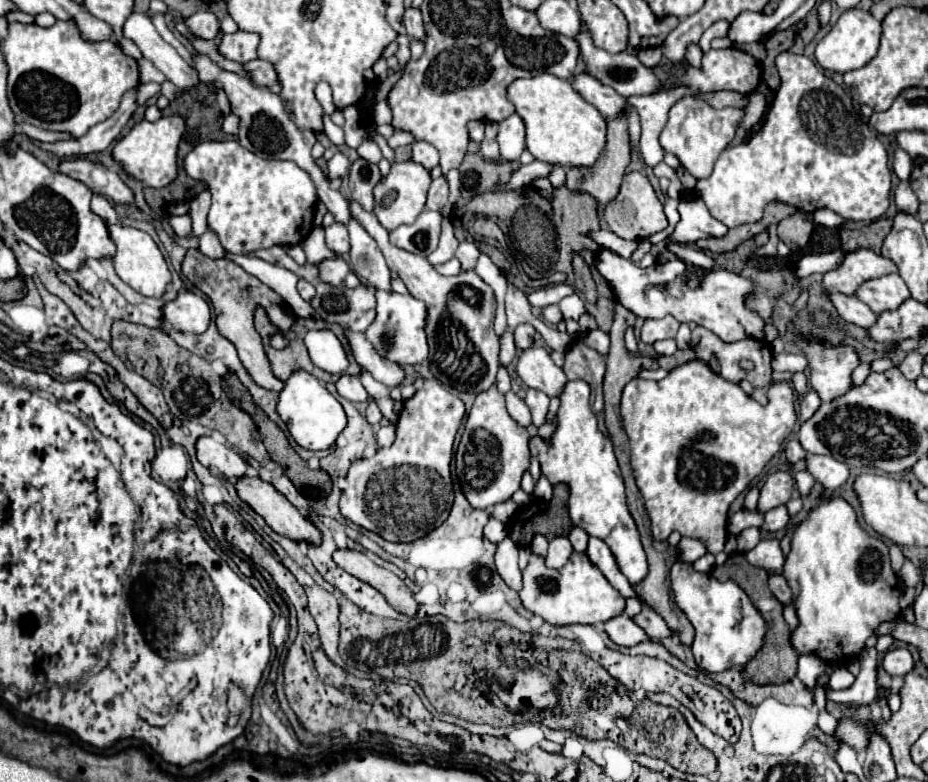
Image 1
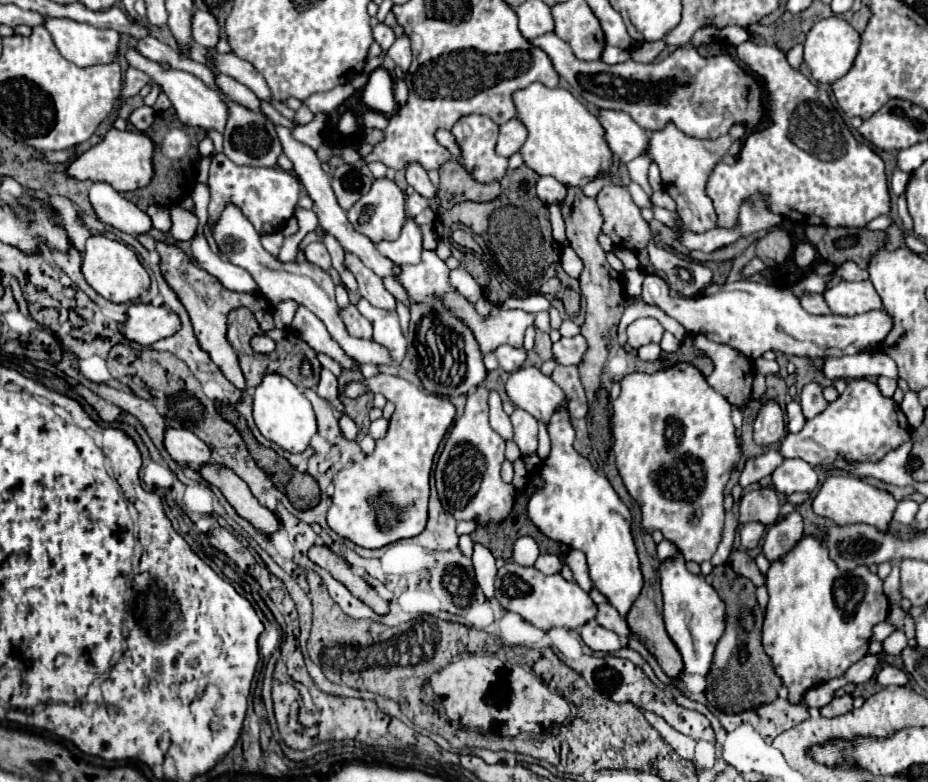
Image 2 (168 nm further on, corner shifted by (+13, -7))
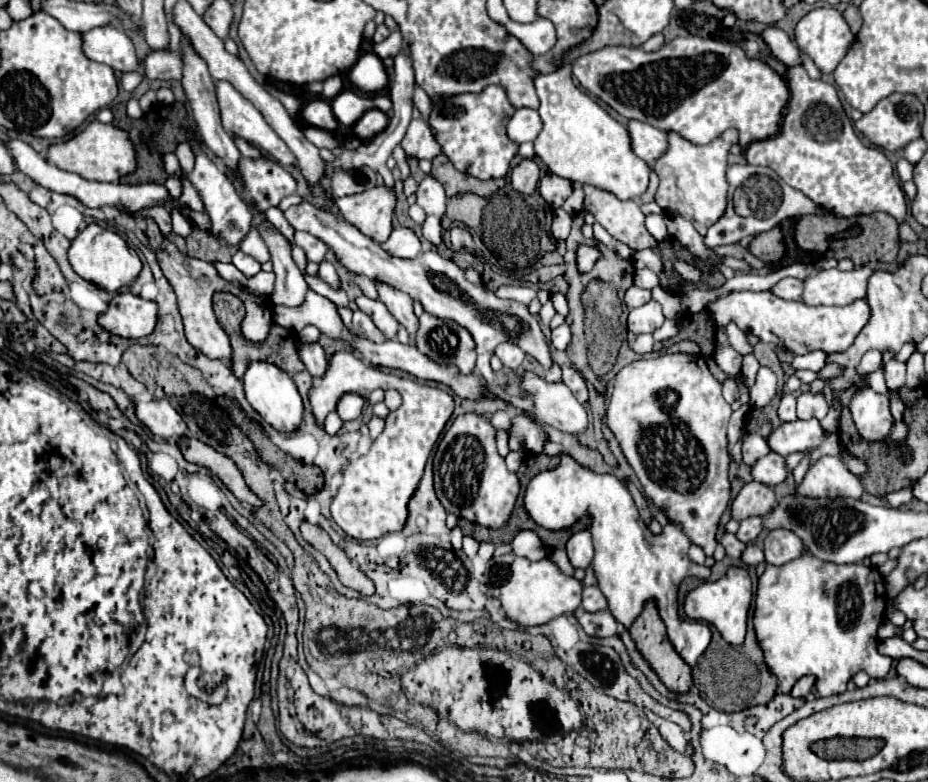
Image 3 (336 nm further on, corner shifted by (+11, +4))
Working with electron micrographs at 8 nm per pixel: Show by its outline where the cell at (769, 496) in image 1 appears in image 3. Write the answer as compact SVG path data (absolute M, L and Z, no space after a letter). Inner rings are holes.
M758 481L746 483L738 497L732 501L732 517L742 521L752 515L766 517L776 507L776 495L770 485L762 485Z

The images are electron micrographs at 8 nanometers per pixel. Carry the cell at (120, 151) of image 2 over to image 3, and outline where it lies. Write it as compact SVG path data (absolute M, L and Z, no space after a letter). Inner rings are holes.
M92 121L82 133L78 133L70 141L52 145L46 159L64 171L78 173L80 177L92 181L118 181L118 177L136 171L136 149L130 141L128 131L100 121Z

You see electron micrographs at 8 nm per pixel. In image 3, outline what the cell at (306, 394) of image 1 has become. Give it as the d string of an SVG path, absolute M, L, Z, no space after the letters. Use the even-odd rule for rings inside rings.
M256 361L248 367L244 379L244 391L246 391L246 399L248 403L262 415L262 419L266 423L270 423L276 431L284 431L284 433L292 433L300 427L302 419L304 419L304 401L298 393L296 383L292 381L292 377L278 369L272 363L266 361Z

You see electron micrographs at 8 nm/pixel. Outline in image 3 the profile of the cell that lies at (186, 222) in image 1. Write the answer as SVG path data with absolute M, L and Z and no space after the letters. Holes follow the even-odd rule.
M182 179L182 181L184 181L184 193L182 193L182 197L178 199L180 205L182 205L184 209L190 209L190 211L204 211L204 203L202 203L198 191L196 191L186 179Z

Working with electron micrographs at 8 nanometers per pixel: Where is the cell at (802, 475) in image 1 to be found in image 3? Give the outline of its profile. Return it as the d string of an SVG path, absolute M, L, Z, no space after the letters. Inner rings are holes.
M784 527L768 531L768 535L764 539L766 563L772 563L772 565L784 565L784 563L796 559L802 551L804 551L804 545L802 545L800 537L794 531L784 529Z

